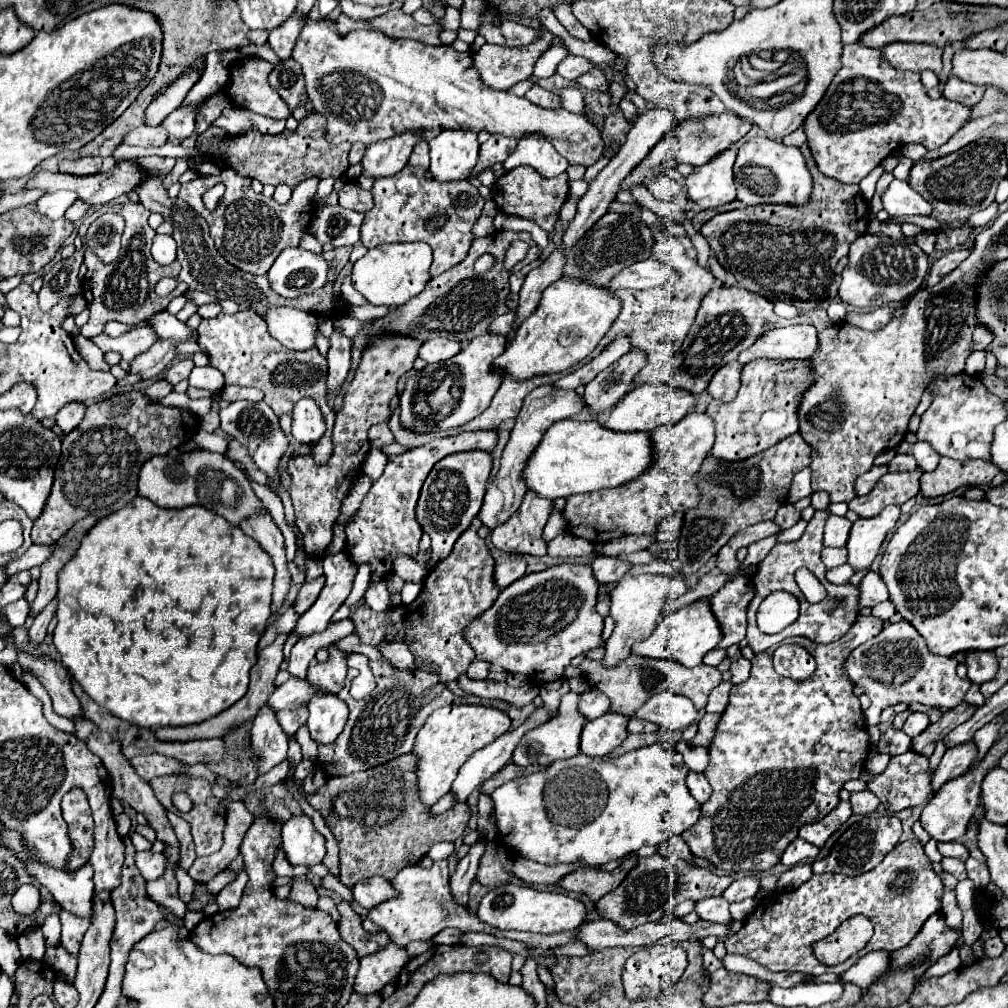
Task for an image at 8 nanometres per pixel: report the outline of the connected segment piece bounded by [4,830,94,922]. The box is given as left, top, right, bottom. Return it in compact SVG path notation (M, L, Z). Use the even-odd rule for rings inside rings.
M4 830L4 842L16 854L16 858L20 858L26 864L28 874L32 874L42 886L48 886L48 890L52 892L56 902L66 912L92 922L92 916L94 916L92 868L82 866L76 872L56 872L54 868L44 868L44 864L32 864L32 860L28 860L28 856L24 856L24 848L22 848L20 836L16 836L16 832Z

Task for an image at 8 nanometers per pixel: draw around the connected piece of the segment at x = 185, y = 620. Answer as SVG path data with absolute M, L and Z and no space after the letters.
M138 496L132 504L124 506L120 512L100 520L88 536L84 536L76 556L60 572L58 584L58 624L54 630L54 646L60 654L62 664L68 668L70 676L80 684L80 688L102 708L120 720L126 720L140 728L162 728L162 726L188 726L204 722L222 710L236 704L248 692L248 672L256 664L258 642L266 632L272 602L272 582L274 568L268 554L250 536L244 536L240 528L232 528L228 520L206 510L204 506L188 506L180 510L158 508L152 500Z

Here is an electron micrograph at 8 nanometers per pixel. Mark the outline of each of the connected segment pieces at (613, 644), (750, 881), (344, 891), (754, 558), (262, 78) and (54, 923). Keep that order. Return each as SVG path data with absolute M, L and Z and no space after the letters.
M624 574L624 578L616 584L616 588L610 594L610 602L612 602L610 616L614 618L616 628L606 642L606 654L604 654L602 662L612 666L612 664L618 664L620 660L624 660L624 656L630 654L634 642L644 640L652 634L658 620L664 616L664 606L668 602L680 598L682 594L686 594L686 590L688 590L688 586L682 578L670 578L664 574L640 574L640 576Z
M746 874L730 884L730 888L724 892L724 896L730 902L742 902L746 898L754 898L760 890L760 876L758 874Z
M328 874L322 879L321 885L326 889L332 890L335 893L341 895L344 901L351 902L354 899L350 888L344 886L344 884L342 884L338 878L331 874Z
M772 535L748 546L748 553L745 559L739 562L739 567L759 564L776 545L777 535Z
M242 56L230 66L228 72L228 94L236 106L270 118L286 120L290 116L290 110L280 94L268 84L268 74L272 72L270 62L254 56Z
M48 916L46 924L42 926L46 944L50 946L58 946L60 944L60 918L58 916Z

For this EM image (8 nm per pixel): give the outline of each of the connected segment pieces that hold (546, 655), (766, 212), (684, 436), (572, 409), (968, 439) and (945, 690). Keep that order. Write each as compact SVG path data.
M564 562L546 568L542 572L526 574L500 592L492 608L488 608L488 612L484 612L480 618L476 618L470 624L466 638L472 644L476 658L502 666L506 672L524 674L530 682L538 686L550 680L558 680L564 668L572 662L572 658L586 654L588 650L600 644L604 618L596 612L596 594L598 594L598 582L592 574L590 564Z
M808 144L800 146L808 170L814 178L812 186L812 196L804 204L756 204L756 206L746 206L742 210L730 210L716 214L712 220L708 220L700 232L706 236L710 248L714 250L718 262L734 274L736 284L740 288L748 288L752 292L758 292L762 296L768 296L772 302L788 302L802 312L810 312L818 308L824 300L828 300L830 284L834 280L834 266L836 262L848 254L848 246L852 240L856 240L860 234L866 232L868 228L868 202L862 198L860 188L852 184L842 184L834 178L824 176L818 170L818 164L810 152Z
M690 412L676 424L652 430L650 436L656 448L656 462L648 474L618 488L570 496L562 512L568 522L568 532L590 542L608 542L628 534L654 534L656 524L664 516L694 508L700 500L700 494L696 492L696 482L692 476L700 468L704 456L710 452L714 444L714 432L716 428L710 416L700 412Z
M554 384L538 386L524 398L522 410L516 416L516 424L510 432L510 440L502 452L502 466L498 470L498 476L492 484L488 484L488 490L486 490L482 510L478 514L482 524L486 524L488 528L496 528L496 526L504 524L518 510L522 496L526 492L526 484L524 484L522 474L524 474L524 468L526 468L532 452L538 448L540 440L544 438L544 432L552 424L578 414L582 408L584 408L584 400L580 394L576 394L576 390L562 390L562 388L556 388Z
M966 372L952 376L938 374L928 384L928 390L932 394L932 404L922 414L922 422L916 432L918 440L928 442L940 456L948 456L954 460L970 460L970 458L990 460L988 448L992 442L994 426L1006 418L1004 400L988 392L980 376L976 378Z
M900 620L896 624L886 624L878 636L860 644L860 648L856 648L844 660L844 674L870 698L872 704L866 710L866 724L874 726L878 724L880 712L884 708L896 706L900 702L920 702L940 708L952 708L952 704L960 704L972 682L968 678L960 678L956 674L956 666L956 658L932 654L916 628L912 628L912 624L906 620Z

